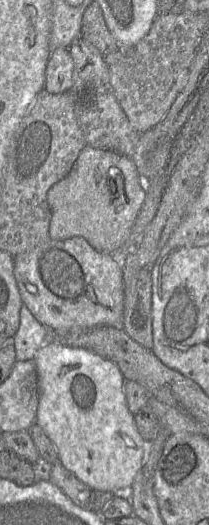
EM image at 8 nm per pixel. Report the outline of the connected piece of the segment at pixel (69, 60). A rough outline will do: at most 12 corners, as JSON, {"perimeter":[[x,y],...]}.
{"perimeter":[[69,48],[48,60],[44,89],[71,91],[74,62]]}

